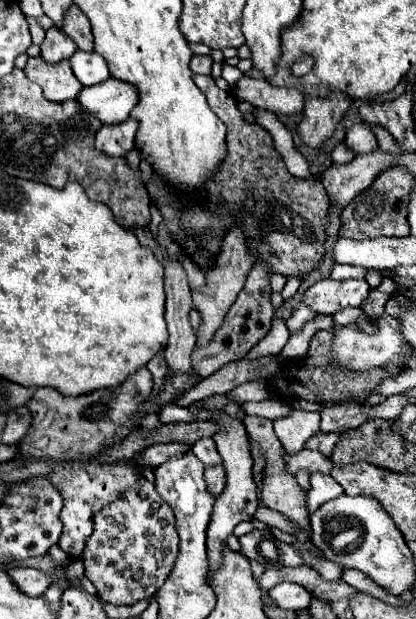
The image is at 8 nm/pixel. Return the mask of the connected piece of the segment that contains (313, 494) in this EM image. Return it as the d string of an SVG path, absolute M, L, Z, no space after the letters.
M313 472L311 478L311 488L307 492L307 506L309 506L309 512L317 510L323 502L327 500L333 500L337 496L343 494L343 488L329 476L329 474L323 474L323 472Z

